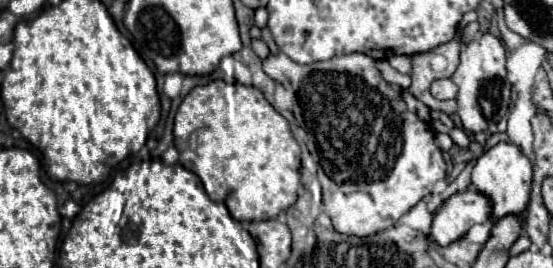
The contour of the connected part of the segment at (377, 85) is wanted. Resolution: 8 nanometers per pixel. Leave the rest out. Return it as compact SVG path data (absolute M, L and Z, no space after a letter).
M268 27L262 29L262 41L270 49L270 55L262 61L264 73L272 79L286 79L298 95L304 117L304 125L298 129L300 139L308 145L310 153L318 155L318 165L324 175L324 179L320 179L324 211L332 219L332 227L338 233L368 237L370 233L378 233L394 225L424 195L430 195L438 181L446 177L446 163L442 151L434 143L432 127L408 111L400 91L382 79L372 57L364 53L350 53L320 63L300 65L276 47Z

